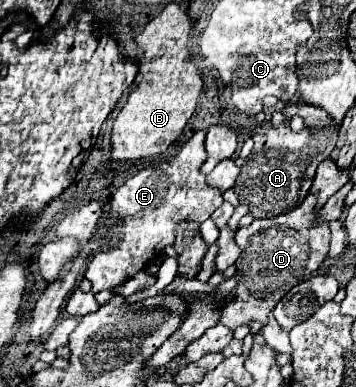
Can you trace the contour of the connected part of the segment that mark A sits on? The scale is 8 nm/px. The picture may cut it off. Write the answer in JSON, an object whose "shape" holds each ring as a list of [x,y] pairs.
{"shape":[[[290,103],[284,107],[284,113],[300,115],[306,121],[306,129],[302,133],[294,133],[284,123],[278,129],[274,129],[270,123],[262,123],[260,127],[256,127],[252,135],[254,149],[240,167],[240,175],[234,185],[240,203],[244,203],[250,209],[248,213],[254,219],[276,217],[298,207],[312,185],[318,163],[328,159],[328,155],[336,147],[334,135],[338,135],[338,125],[322,109],[314,109],[302,103]]]}

